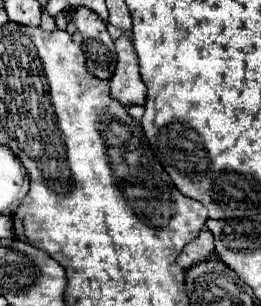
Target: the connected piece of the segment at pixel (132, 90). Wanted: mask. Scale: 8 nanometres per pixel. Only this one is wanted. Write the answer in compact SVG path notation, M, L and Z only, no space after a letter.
M122 34L116 40L118 64L116 72L110 78L112 98L116 98L122 106L134 106L146 102L146 86L138 72L138 56L132 46L132 38Z

